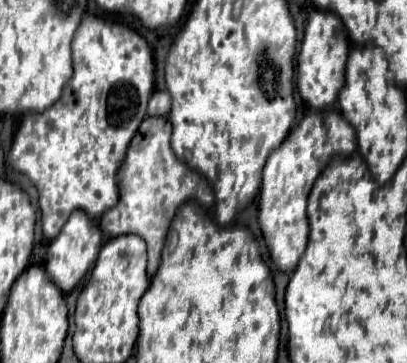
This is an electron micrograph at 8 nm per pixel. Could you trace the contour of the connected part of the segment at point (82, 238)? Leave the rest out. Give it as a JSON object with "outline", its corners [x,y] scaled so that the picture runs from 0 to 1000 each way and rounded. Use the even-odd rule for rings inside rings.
{"outline":[[[179,581],[170,609],[155,620],[150,642],[125,664],[120,686],[115,686],[115,708],[111,708],[111,747],[120,758],[120,769],[165,813],[174,807],[194,774],[214,758],[224,725],[233,719],[238,697],[243,697],[243,675],[253,669],[248,636],[229,620],[229,609],[204,587],[204,581]]]}

